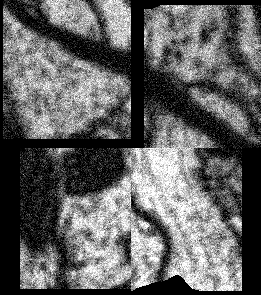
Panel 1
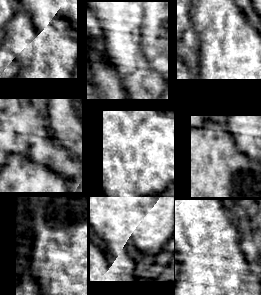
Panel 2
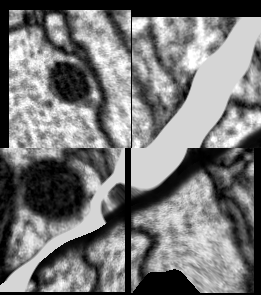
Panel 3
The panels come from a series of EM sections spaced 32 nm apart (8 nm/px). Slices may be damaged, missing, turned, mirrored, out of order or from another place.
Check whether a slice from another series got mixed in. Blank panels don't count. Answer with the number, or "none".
none

